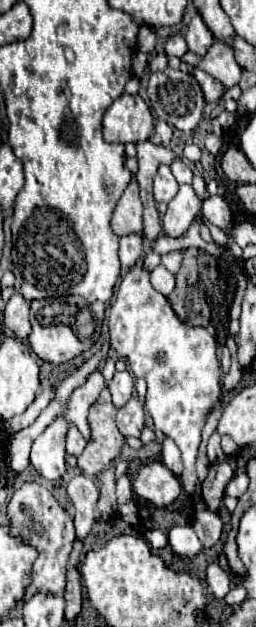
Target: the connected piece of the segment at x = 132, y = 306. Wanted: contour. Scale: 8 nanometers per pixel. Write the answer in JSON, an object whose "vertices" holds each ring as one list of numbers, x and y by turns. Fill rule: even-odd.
{"vertices":[[139,259,123,277,111,307,111,345,121,359,129,361,127,369,147,381,145,409,153,417,155,427,179,445,185,465,181,473,183,489,199,497,201,483,195,473,195,457,205,419,221,393,215,337,203,327,187,327,177,319,167,299,151,287,149,271]]}

